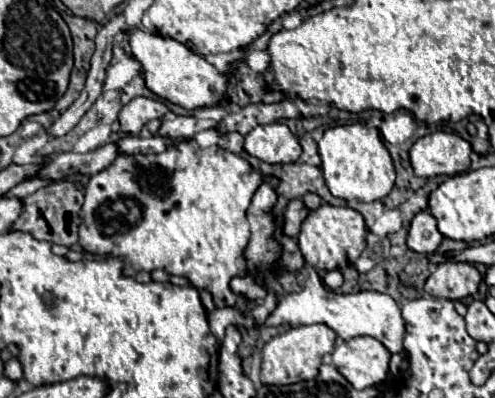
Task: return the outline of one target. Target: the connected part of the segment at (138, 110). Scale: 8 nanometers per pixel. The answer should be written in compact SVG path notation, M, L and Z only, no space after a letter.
M135 97L119 113L121 131L123 133L129 133L129 135L139 135L141 127L147 121L161 119L167 113L169 113L169 109L167 109L167 105L163 101L151 99L151 97Z

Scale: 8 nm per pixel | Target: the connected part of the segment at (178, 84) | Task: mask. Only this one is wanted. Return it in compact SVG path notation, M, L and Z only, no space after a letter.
M129 29L127 33L129 33L131 53L143 65L145 83L155 95L159 95L175 105L181 105L189 111L199 109L199 107L219 105L223 101L223 97L227 93L227 77L221 75L201 55L189 51L179 41L163 39L159 35L151 35L141 29Z

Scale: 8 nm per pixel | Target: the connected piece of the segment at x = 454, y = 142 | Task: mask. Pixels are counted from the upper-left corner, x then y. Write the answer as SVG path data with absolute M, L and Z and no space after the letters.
M429 133L417 139L409 151L411 165L419 177L457 175L469 169L471 145L455 133Z

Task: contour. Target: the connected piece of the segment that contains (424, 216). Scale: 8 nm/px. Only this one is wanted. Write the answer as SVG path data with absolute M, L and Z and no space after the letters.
M421 211L411 219L407 233L407 247L411 251L429 255L439 247L441 239L443 237L437 229L437 221L433 221L433 215L429 211Z

